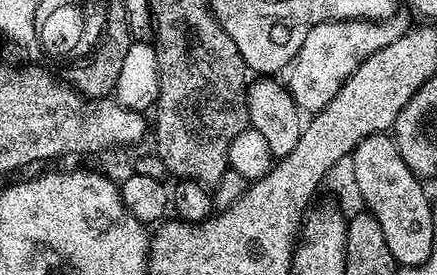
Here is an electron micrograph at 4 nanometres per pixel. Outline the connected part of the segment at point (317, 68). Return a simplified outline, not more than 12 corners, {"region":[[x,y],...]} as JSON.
{"region":[[395,19],[323,20],[286,87],[321,112],[370,54],[402,35]]}

